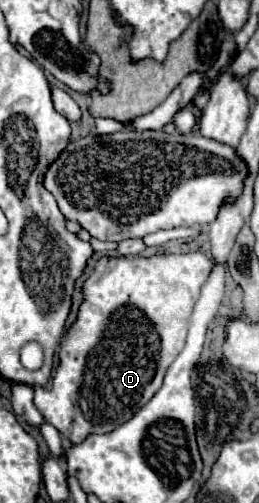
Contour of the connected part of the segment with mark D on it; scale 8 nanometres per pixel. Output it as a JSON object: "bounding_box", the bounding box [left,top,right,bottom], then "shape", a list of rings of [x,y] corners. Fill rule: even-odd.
{"bounding_box":[35,253,209,445],"shape":[[[203,253],[151,255],[151,257],[101,257],[83,283],[83,301],[75,323],[63,335],[59,367],[49,391],[35,391],[41,415],[73,445],[91,433],[109,433],[129,421],[161,387],[167,367],[185,345],[187,323],[201,285],[209,275],[209,257]]]}

